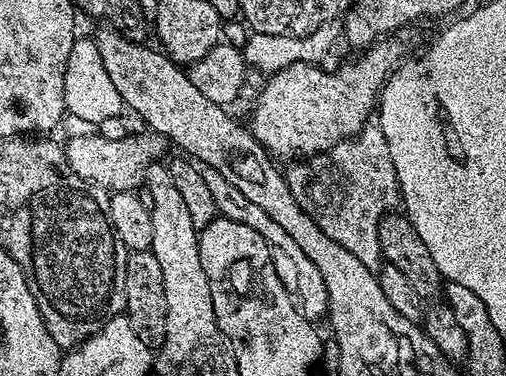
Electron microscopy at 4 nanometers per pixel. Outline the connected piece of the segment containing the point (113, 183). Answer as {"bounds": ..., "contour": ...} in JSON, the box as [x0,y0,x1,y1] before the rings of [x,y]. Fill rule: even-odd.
{"bounds":[67,131,165,193],"contour":[[[148,131],[146,135],[129,134],[117,142],[112,142],[110,138],[101,138],[98,134],[67,140],[67,165],[71,167],[73,174],[90,184],[96,184],[98,188],[106,188],[108,193],[136,191],[146,181],[149,166],[162,157],[159,155],[165,147],[163,137],[158,136],[156,132]]]}

